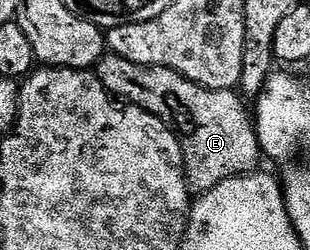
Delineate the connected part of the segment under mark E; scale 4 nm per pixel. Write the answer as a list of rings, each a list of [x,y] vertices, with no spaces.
[[[107,53],[98,61],[96,67],[98,78],[104,88],[119,99],[130,102],[134,106],[147,110],[152,116],[165,122],[182,143],[182,161],[191,191],[205,192],[229,178],[237,178],[239,174],[257,171],[258,157],[264,154],[258,145],[258,128],[252,117],[252,110],[245,106],[243,95],[234,90],[209,90],[176,71],[163,66],[141,66],[132,64],[132,60],[124,60],[118,54]]]

